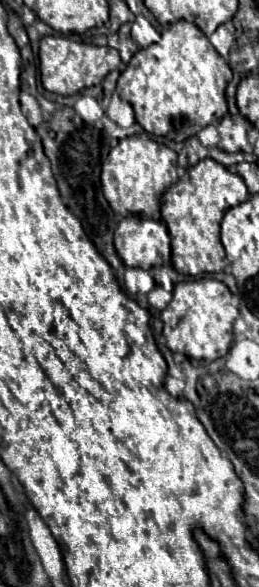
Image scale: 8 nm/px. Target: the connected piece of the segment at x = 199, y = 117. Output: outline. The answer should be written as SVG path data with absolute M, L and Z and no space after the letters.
M187 20L171 24L157 44L133 54L117 80L117 92L135 110L135 120L153 136L185 142L201 128L225 116L225 88L231 80L229 64L219 56L209 38Z

